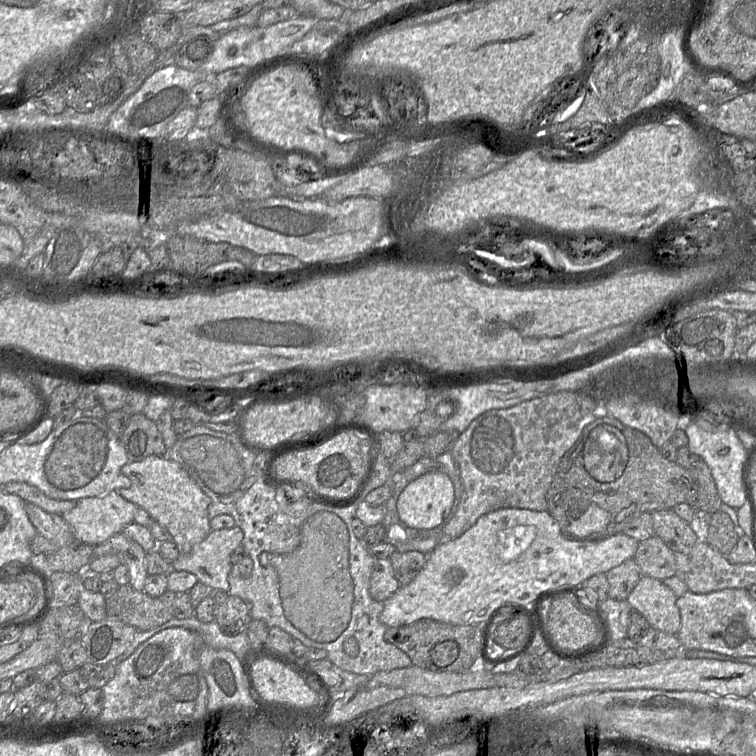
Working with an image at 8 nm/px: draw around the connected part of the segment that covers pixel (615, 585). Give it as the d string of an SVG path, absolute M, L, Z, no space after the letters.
M634 558L627 559L610 569L606 572L609 583L609 598L626 600L641 576L641 570Z

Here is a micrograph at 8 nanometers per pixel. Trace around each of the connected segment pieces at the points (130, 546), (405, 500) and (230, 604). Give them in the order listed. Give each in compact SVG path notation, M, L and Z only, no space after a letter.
M120 532L94 546L93 558L112 554L120 556L122 562L128 567L129 585L135 590L142 591L148 576L144 549L137 542Z
M428 471L411 481L398 497L396 508L400 520L408 527L427 530L445 524L455 500L452 480L442 471Z
M213 591L214 621L227 635L247 631L252 616L249 605L243 599L224 591Z

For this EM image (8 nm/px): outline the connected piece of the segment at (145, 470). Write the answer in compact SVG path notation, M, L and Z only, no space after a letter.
M150 455L141 461L128 462L121 468L123 475L131 480L128 489L117 491L125 500L144 509L153 522L165 527L178 545L180 555L187 554L211 531L208 518L210 498L189 477L187 472L167 456Z

